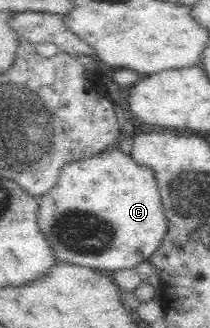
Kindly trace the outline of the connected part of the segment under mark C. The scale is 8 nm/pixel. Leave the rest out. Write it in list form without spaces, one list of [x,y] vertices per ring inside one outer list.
[[[118,146],[63,166],[55,190],[40,196],[37,218],[43,222],[43,230],[47,230],[47,238],[51,238],[55,250],[59,250],[59,262],[87,266],[100,272],[134,267],[150,260],[169,230],[155,172],[149,166],[133,162],[131,155]]]

